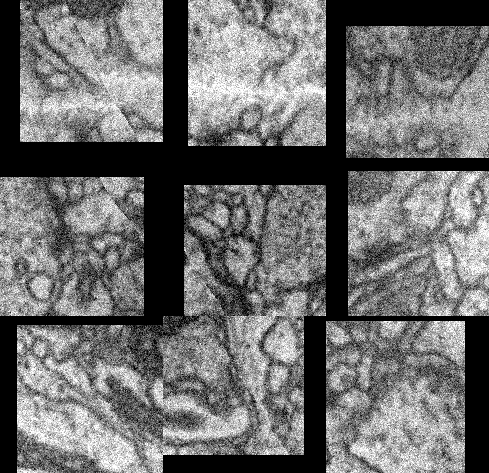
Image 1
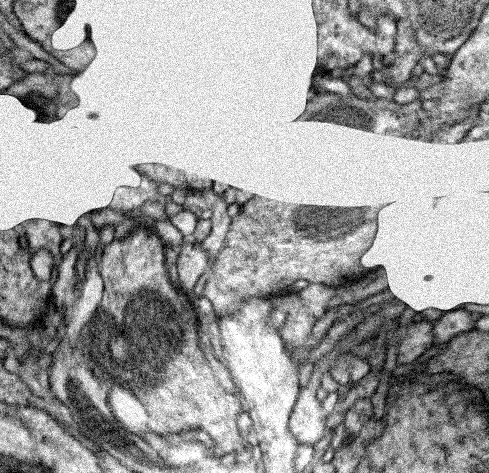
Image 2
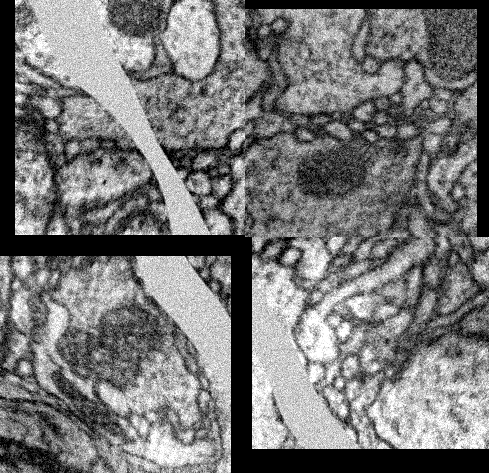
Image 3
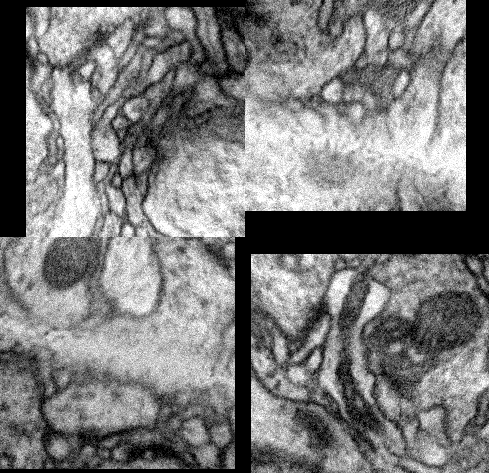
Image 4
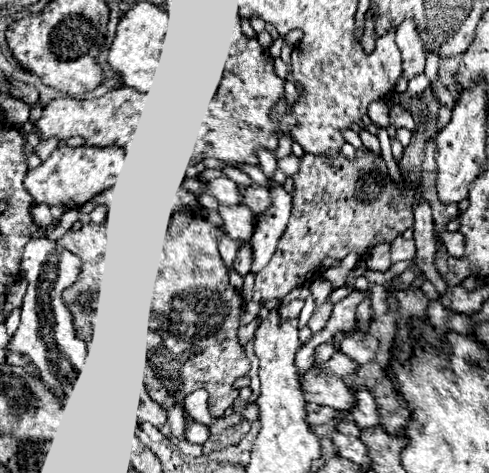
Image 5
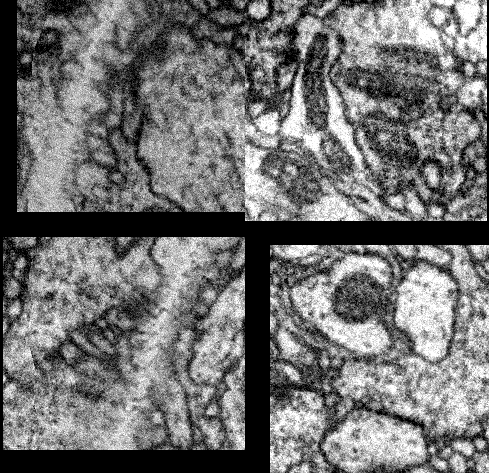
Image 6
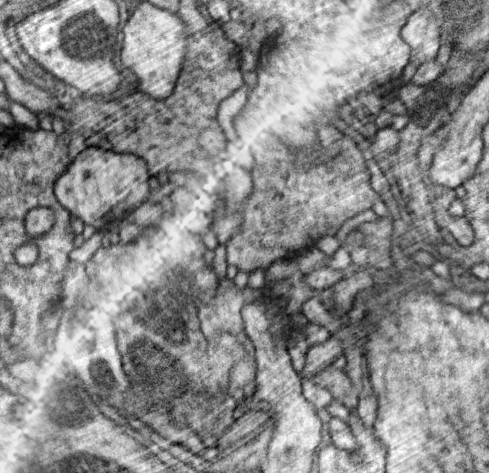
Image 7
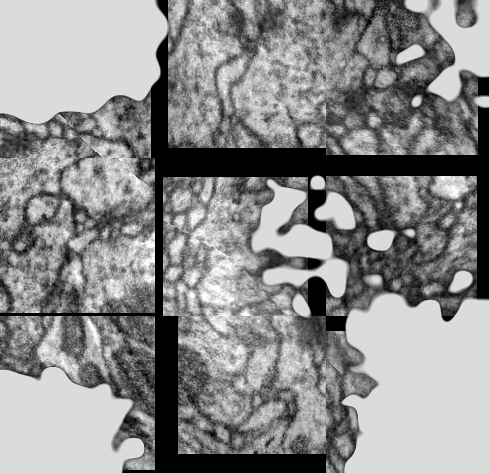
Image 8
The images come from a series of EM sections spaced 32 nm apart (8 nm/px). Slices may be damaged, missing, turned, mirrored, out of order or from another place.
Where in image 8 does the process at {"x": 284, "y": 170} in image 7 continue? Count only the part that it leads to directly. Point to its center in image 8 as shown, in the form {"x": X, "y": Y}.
{"x": 243, "y": 230}

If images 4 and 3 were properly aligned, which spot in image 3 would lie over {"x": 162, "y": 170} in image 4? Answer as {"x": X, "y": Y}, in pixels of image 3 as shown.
{"x": 399, "y": 373}

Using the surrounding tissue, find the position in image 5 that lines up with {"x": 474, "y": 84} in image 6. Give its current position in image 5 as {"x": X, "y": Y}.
{"x": 252, "y": 322}

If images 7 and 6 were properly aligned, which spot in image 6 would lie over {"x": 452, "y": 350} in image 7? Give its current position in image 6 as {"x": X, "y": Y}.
{"x": 210, "y": 77}

